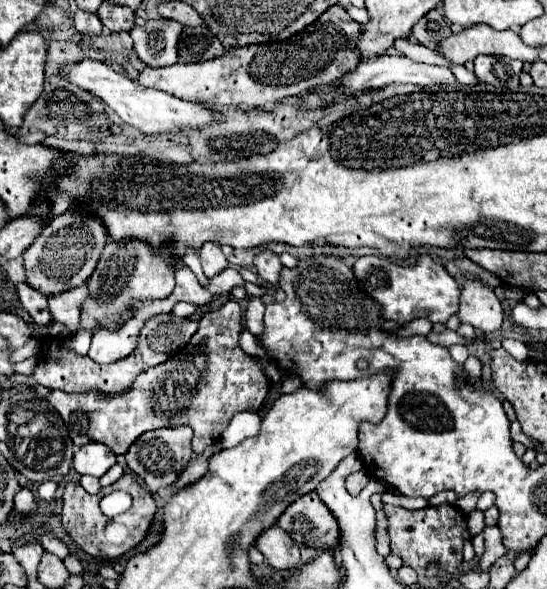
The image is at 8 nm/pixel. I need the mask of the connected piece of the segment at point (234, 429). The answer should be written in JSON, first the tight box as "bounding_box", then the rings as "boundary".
{"bounding_box":[219,411,261,447],"boundary":[[[253,411],[237,413],[237,415],[231,419],[229,427],[223,431],[219,445],[221,445],[221,447],[233,447],[233,445],[237,445],[239,441],[243,441],[243,439],[255,435],[255,433],[259,431],[259,427],[261,427],[261,417],[259,417],[257,413],[253,413]]]}

